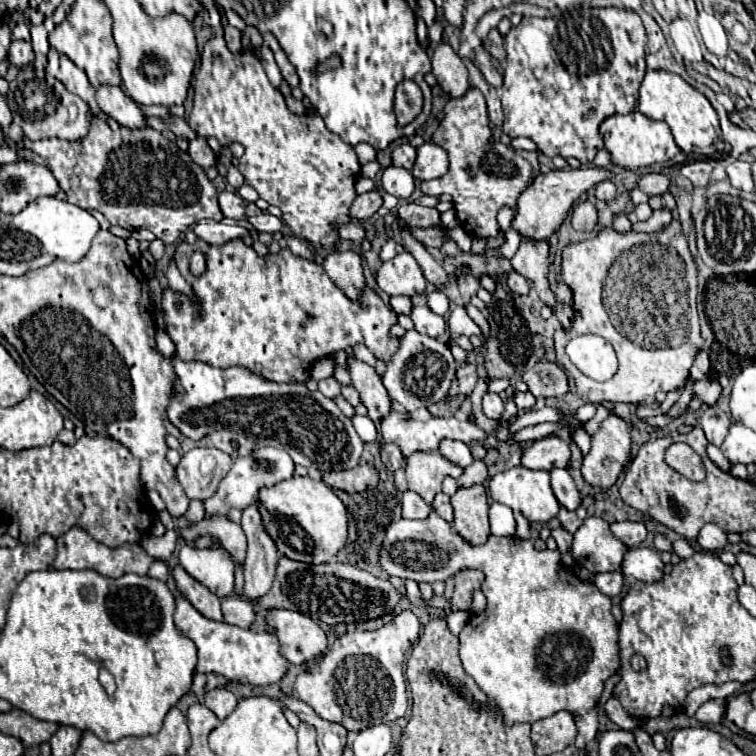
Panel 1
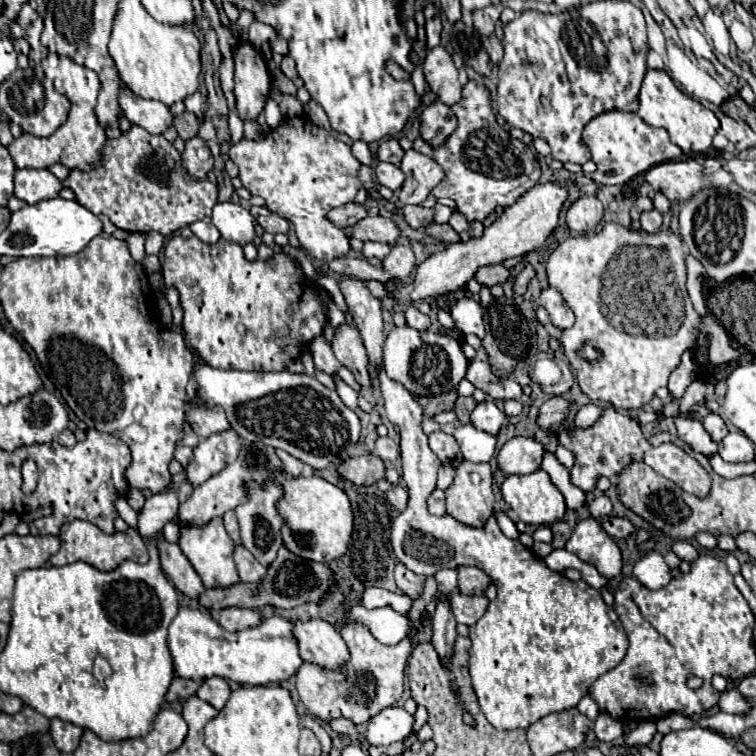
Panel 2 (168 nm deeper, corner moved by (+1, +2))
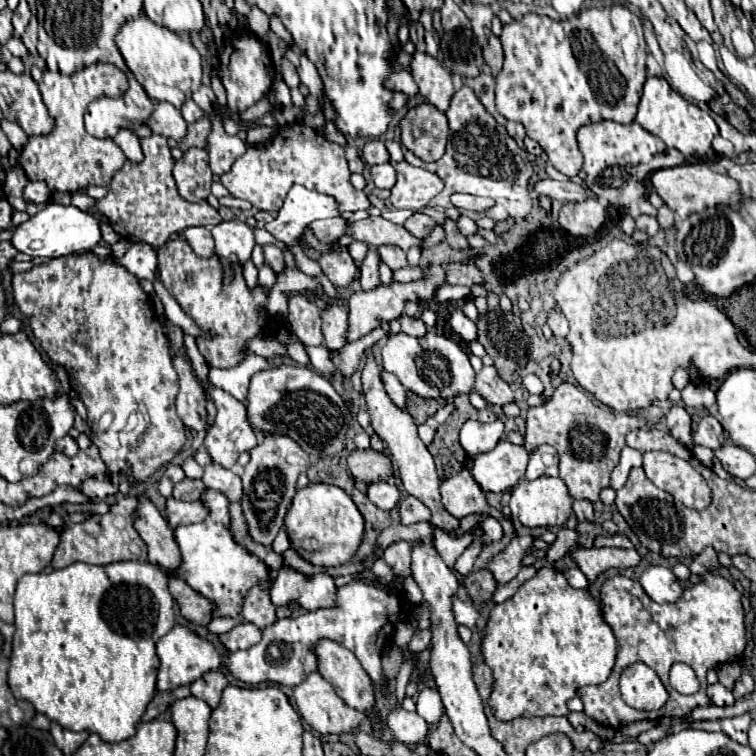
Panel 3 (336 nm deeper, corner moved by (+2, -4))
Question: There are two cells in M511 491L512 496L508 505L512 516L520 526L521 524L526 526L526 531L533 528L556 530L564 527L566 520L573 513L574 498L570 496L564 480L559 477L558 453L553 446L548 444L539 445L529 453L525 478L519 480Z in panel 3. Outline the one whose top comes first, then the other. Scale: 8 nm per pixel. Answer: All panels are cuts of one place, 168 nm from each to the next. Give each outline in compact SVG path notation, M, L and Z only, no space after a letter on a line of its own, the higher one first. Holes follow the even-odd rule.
M542 444L529 453L525 478L559 477L558 453L548 444Z
M541 477L533 479L523 478L518 481L511 490L512 496L508 505L512 516L518 521L518 524L524 524L526 531L533 528L548 528L556 530L564 527L566 520L573 513L574 498L570 496L564 480L560 477Z

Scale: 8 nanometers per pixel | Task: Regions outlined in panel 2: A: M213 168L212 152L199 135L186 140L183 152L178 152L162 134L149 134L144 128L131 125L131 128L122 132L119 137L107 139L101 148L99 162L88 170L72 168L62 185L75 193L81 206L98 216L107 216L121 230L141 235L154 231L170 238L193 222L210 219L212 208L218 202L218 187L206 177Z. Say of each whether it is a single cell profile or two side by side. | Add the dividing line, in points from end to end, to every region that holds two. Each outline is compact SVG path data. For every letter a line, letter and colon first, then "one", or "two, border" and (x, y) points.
A: two, border (182, 152), (181, 162), (183, 168), (194, 178), (205, 178)

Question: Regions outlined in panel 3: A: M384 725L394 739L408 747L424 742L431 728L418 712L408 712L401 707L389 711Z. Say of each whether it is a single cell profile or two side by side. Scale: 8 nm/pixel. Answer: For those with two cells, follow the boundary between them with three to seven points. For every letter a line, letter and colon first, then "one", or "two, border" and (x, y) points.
A: one

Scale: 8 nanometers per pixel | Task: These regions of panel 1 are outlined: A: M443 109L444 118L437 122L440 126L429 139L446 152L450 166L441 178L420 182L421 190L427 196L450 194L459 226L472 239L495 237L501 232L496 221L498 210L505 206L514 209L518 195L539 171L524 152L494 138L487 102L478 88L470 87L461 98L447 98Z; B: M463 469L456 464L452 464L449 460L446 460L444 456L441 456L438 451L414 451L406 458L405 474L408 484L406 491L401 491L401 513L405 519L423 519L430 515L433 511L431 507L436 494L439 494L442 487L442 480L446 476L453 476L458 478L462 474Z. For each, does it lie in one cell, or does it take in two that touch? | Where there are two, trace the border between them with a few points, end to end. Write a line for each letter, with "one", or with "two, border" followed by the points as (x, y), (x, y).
A: one
B: two, border (408, 489), (414, 491), (430, 505)

